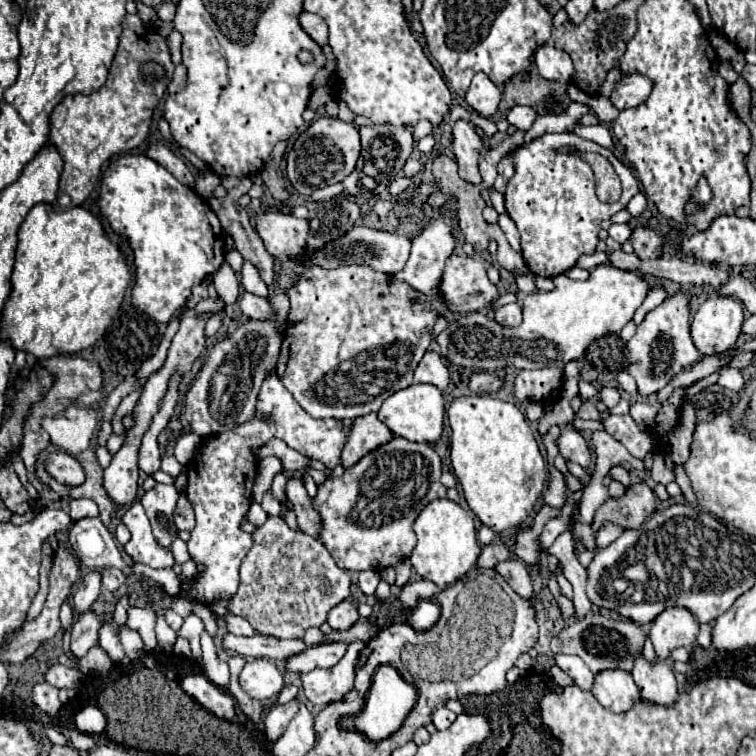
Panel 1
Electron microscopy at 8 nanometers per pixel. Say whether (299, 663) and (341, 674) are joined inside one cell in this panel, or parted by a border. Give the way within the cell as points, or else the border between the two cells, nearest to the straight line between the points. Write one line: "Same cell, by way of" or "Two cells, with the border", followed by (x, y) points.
Two cells, with the border (301, 675), (311, 672), (315, 668), (325, 669), (336, 666), (347, 653), (348, 645)

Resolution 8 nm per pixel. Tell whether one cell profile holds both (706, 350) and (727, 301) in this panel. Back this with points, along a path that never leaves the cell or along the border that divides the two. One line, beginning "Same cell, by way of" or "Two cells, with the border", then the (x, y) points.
Same cell, by way of (704, 348)

